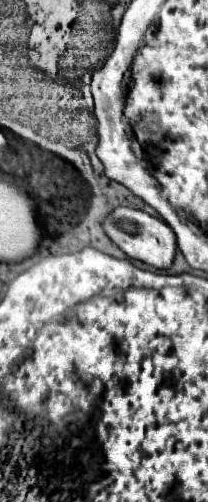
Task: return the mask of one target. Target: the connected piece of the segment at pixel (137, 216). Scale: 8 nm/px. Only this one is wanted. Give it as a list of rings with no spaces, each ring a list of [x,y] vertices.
[[[117,207],[107,215],[107,219],[101,225],[103,225],[105,235],[113,241],[113,245],[117,245],[127,257],[143,261],[147,265],[153,265],[157,269],[167,269],[173,263],[173,257],[177,251],[175,233],[171,231],[171,227],[163,219],[151,217],[139,209]]]

